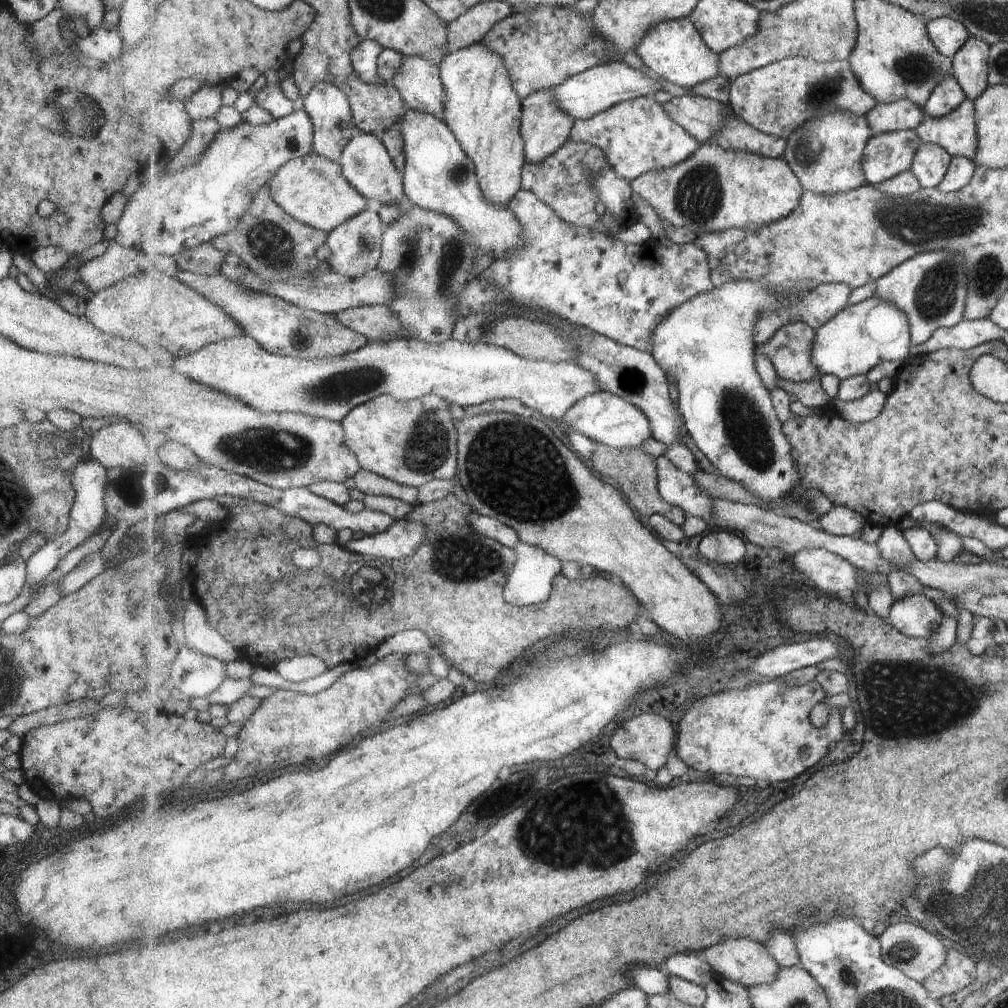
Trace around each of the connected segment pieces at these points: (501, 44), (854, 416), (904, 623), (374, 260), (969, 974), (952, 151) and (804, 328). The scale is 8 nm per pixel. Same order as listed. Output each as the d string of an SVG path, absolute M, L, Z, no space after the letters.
M541 5L513 13L497 23L481 43L502 56L512 85L522 100L540 90L562 85L593 67L609 63L614 54L614 46L598 35L591 12L583 13L576 5Z
M875 390L859 400L842 401L837 398L832 405L845 420L859 424L877 418L886 407L887 397L883 391Z
M912 594L894 601L890 623L907 636L929 639L942 616L933 600L922 594Z
M371 203L359 215L346 220L334 231L328 233L327 245L332 255L328 262L332 264L333 272L350 277L360 277L378 267L385 231L384 222L378 209L377 204Z
M949 950L943 964L923 984L936 998L947 997L975 980L975 964L961 952Z
M968 98L939 119L929 116L915 132L925 143L935 143L951 156L973 161L978 150L974 104Z
M805 321L783 325L769 342L757 345L760 355L769 357L779 377L805 382L821 377L812 363L816 330Z

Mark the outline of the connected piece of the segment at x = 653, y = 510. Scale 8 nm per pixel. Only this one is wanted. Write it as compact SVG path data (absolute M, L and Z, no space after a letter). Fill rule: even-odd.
M596 443L592 464L599 474L613 478L620 484L623 494L627 496L626 500L633 504L633 508L641 516L660 514L677 526L682 527L688 518L687 513L681 507L672 505L661 496L655 459L655 457L648 456L636 447L618 449L603 443Z

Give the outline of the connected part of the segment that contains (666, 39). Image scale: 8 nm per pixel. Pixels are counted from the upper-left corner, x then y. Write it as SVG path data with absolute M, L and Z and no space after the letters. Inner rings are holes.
M689 17L660 22L651 27L634 52L659 77L676 85L693 88L720 75L720 54L709 48Z

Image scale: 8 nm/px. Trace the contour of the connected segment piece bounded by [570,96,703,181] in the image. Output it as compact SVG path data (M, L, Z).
M653 96L622 102L587 120L575 120L570 138L597 145L608 156L611 168L628 181L634 181L651 171L675 166L703 146L703 143L673 120Z

